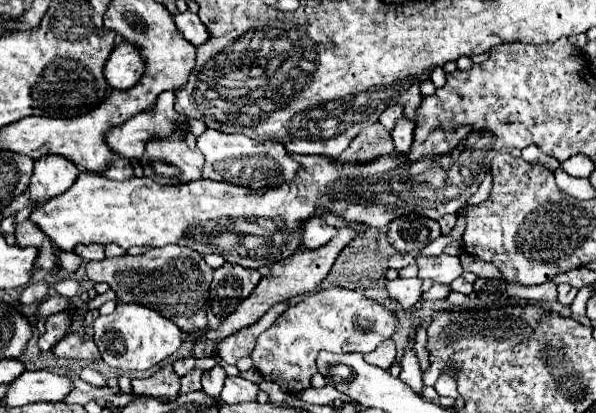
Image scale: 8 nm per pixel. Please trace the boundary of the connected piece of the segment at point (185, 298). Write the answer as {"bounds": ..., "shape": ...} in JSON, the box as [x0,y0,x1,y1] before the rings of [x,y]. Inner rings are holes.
{"bounds":[87,246,211,332],"shape":[[[163,246],[149,248],[141,256],[105,258],[99,262],[87,262],[87,276],[93,282],[107,282],[117,292],[121,302],[135,302],[157,310],[161,316],[173,320],[183,332],[193,328],[205,328],[207,324],[207,296],[211,284],[211,268],[203,256],[187,246]]]}

